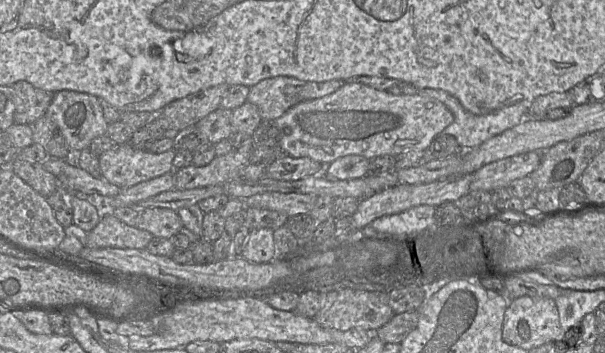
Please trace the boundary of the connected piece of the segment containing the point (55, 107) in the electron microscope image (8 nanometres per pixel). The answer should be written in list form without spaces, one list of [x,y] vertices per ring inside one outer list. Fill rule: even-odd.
[[[55,93],[45,116],[57,126],[72,153],[90,148],[95,138],[107,133],[101,100],[87,93]]]

